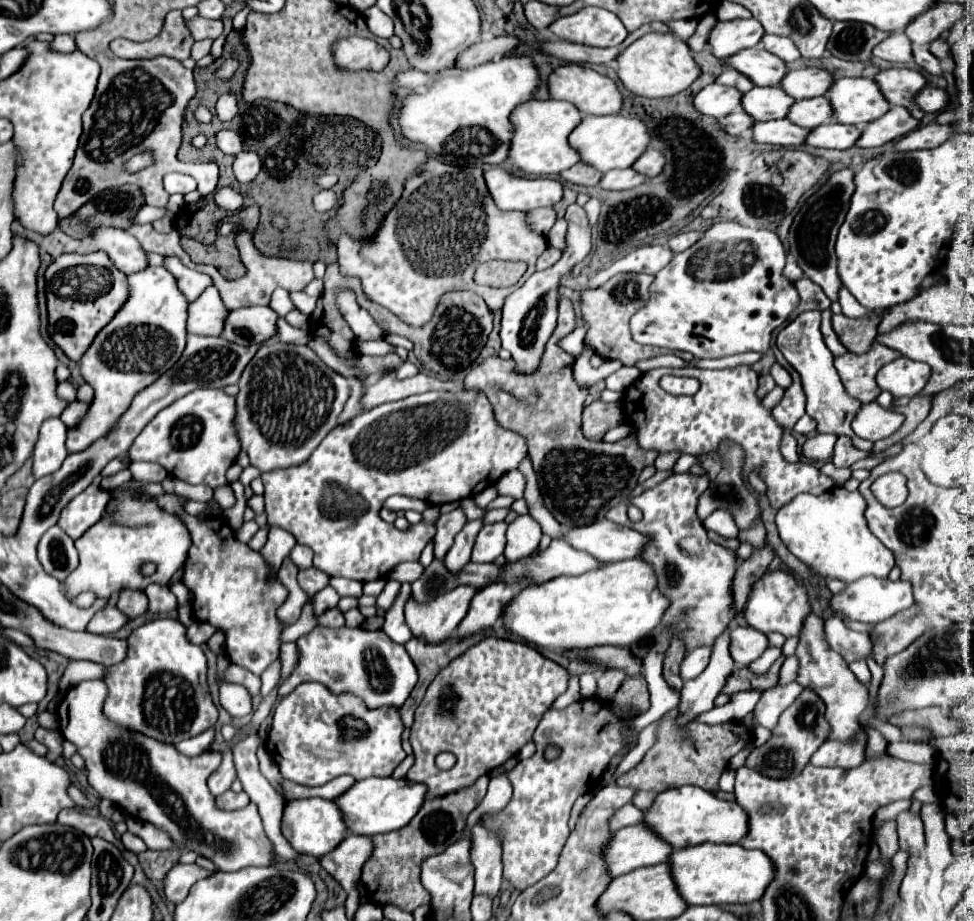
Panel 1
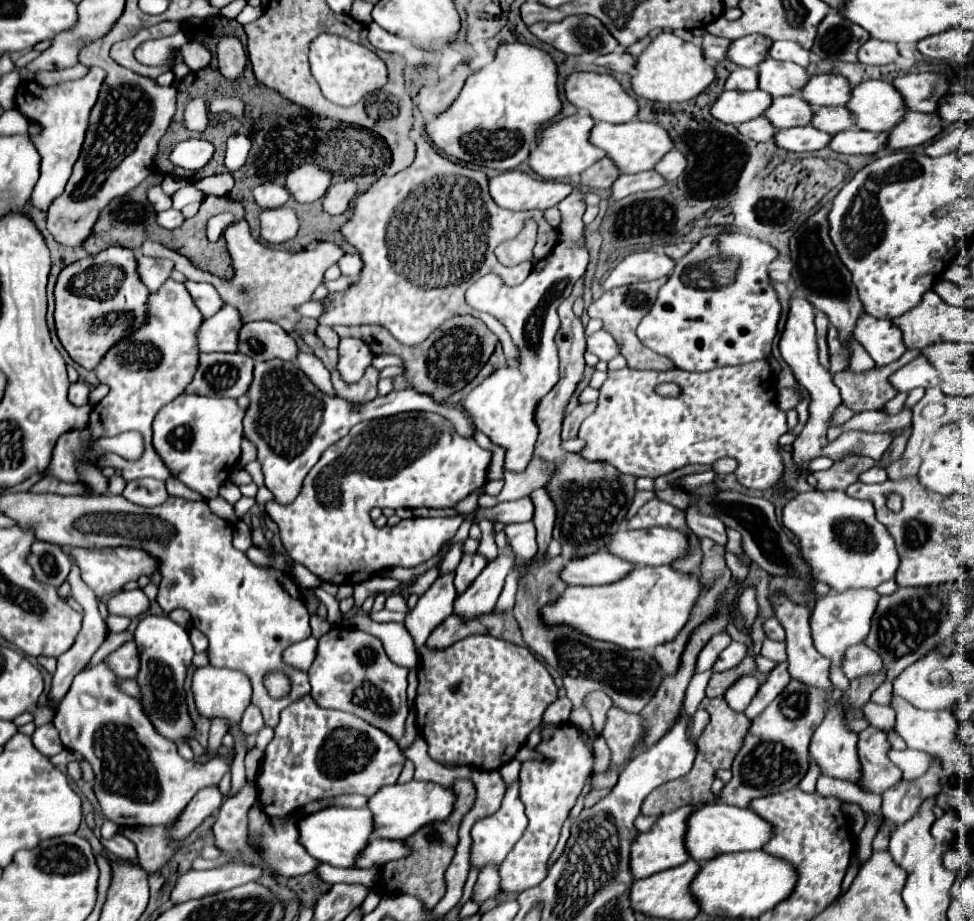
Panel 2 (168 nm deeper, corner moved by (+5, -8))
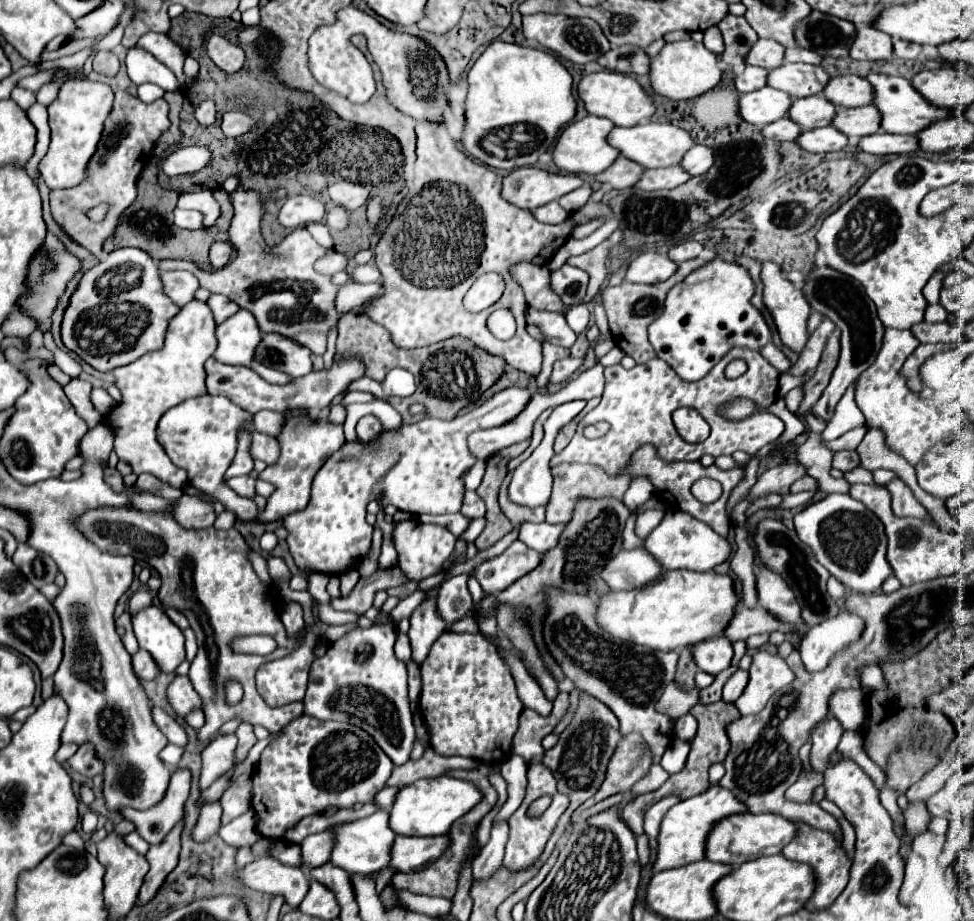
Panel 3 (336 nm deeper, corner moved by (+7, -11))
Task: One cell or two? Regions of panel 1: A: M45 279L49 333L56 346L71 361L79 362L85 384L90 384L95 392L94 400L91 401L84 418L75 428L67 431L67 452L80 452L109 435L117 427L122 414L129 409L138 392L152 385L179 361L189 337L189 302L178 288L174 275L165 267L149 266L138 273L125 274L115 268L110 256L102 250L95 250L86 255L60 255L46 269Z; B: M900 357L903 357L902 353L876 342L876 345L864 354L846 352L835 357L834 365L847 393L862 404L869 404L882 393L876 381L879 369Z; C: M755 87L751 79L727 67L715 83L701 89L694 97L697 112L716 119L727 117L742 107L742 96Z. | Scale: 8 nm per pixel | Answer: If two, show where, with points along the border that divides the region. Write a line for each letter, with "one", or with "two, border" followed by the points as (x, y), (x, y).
A: two, border (127, 274), (126, 285), (128, 293), (125, 301), (113, 318), (97, 333), (79, 361)
B: one
C: two, border (715, 82), (734, 86), (742, 94)

